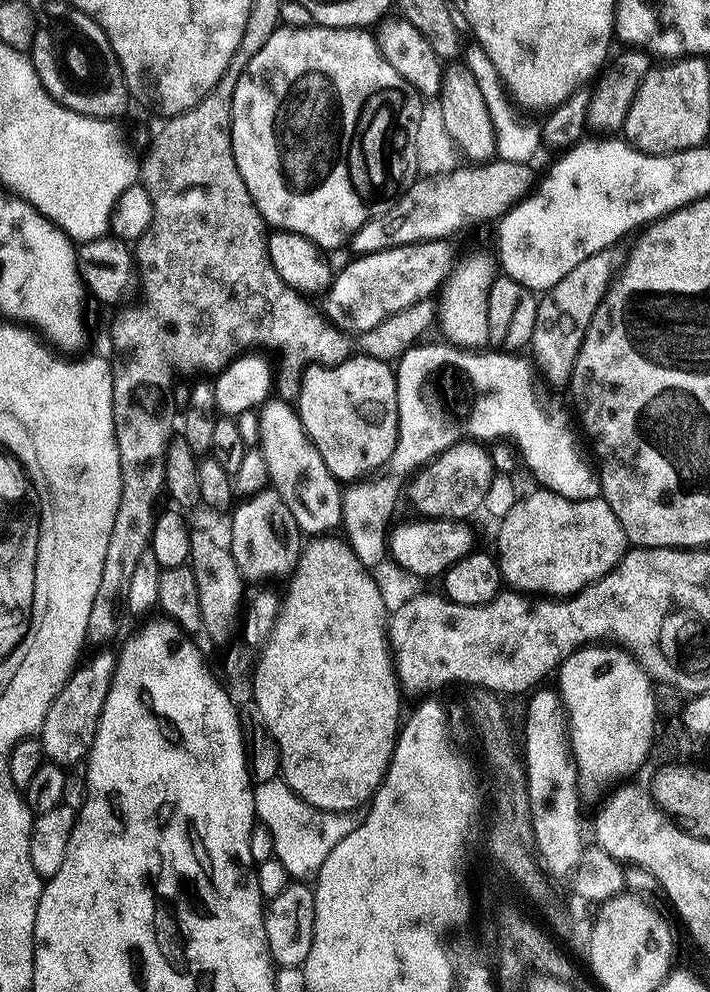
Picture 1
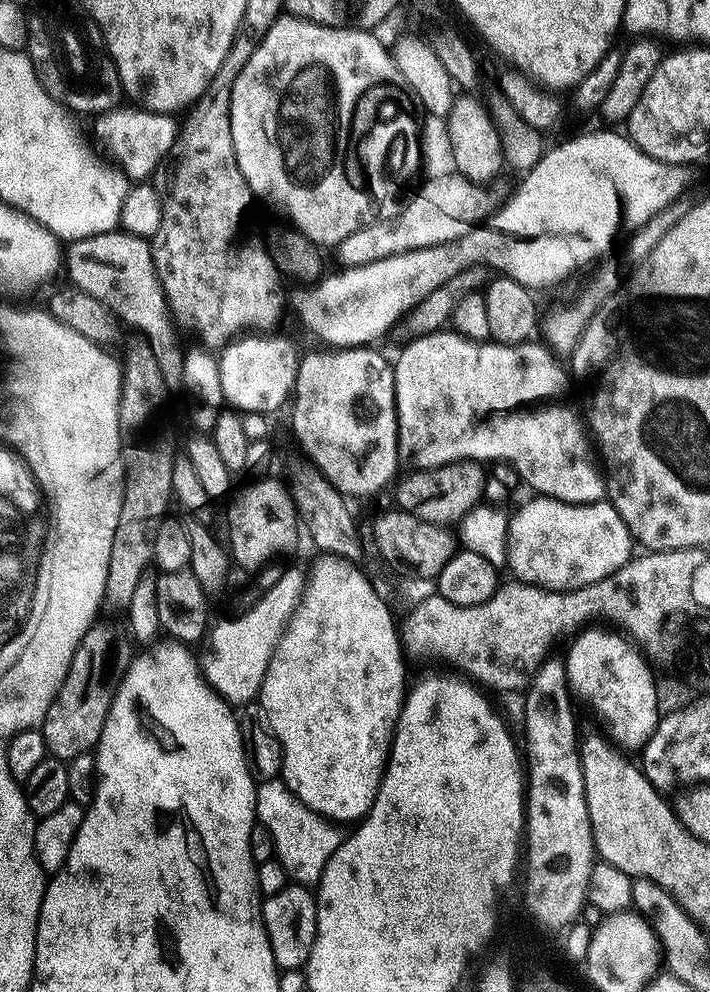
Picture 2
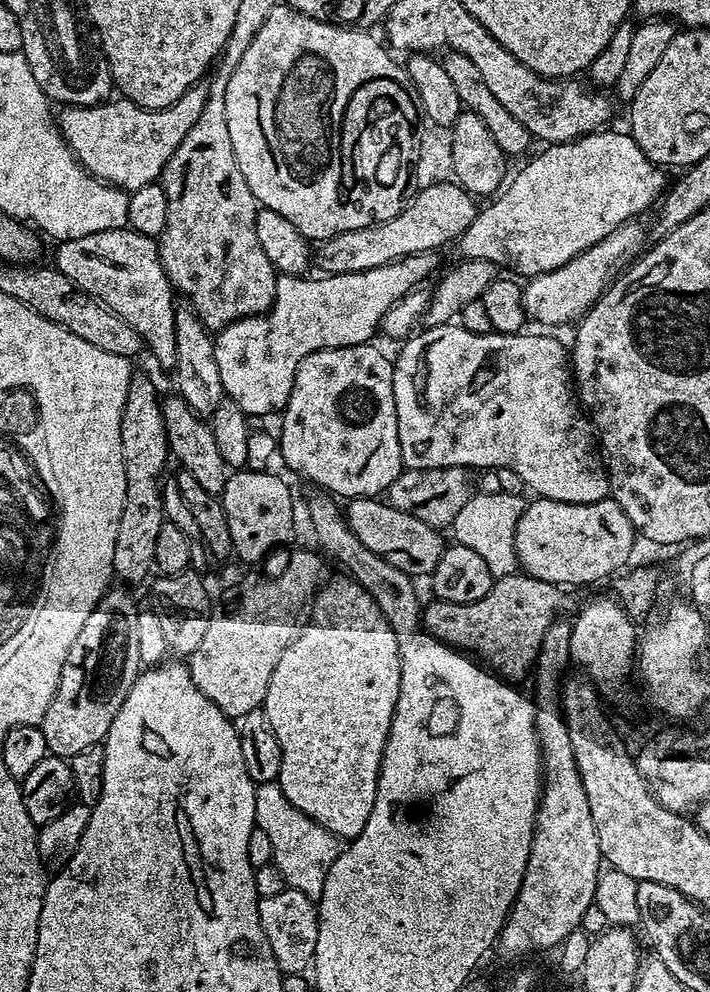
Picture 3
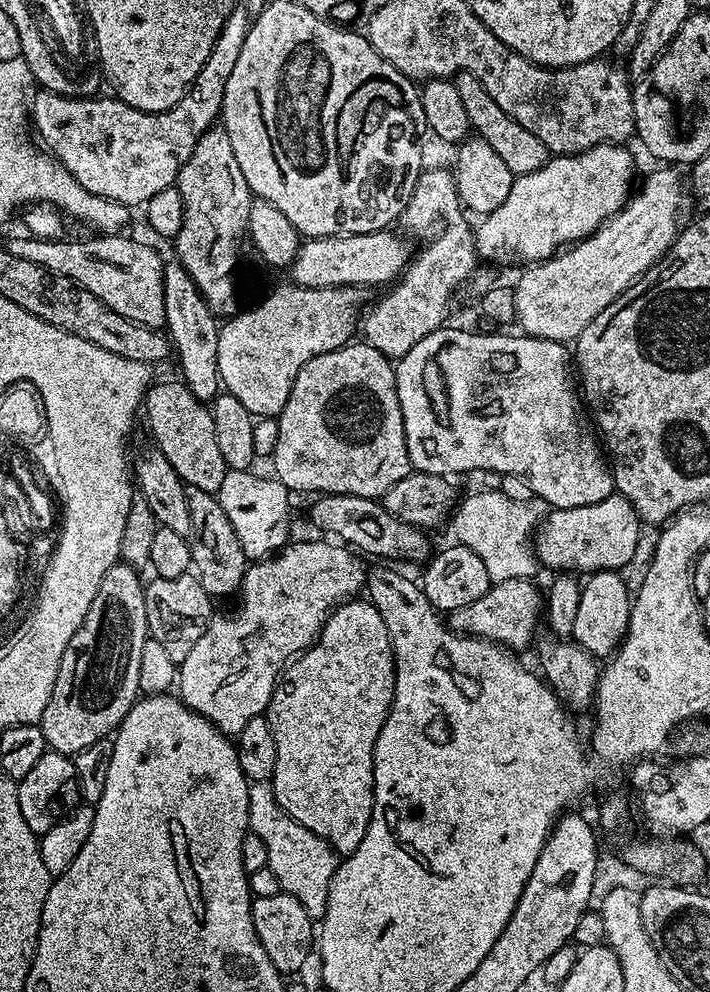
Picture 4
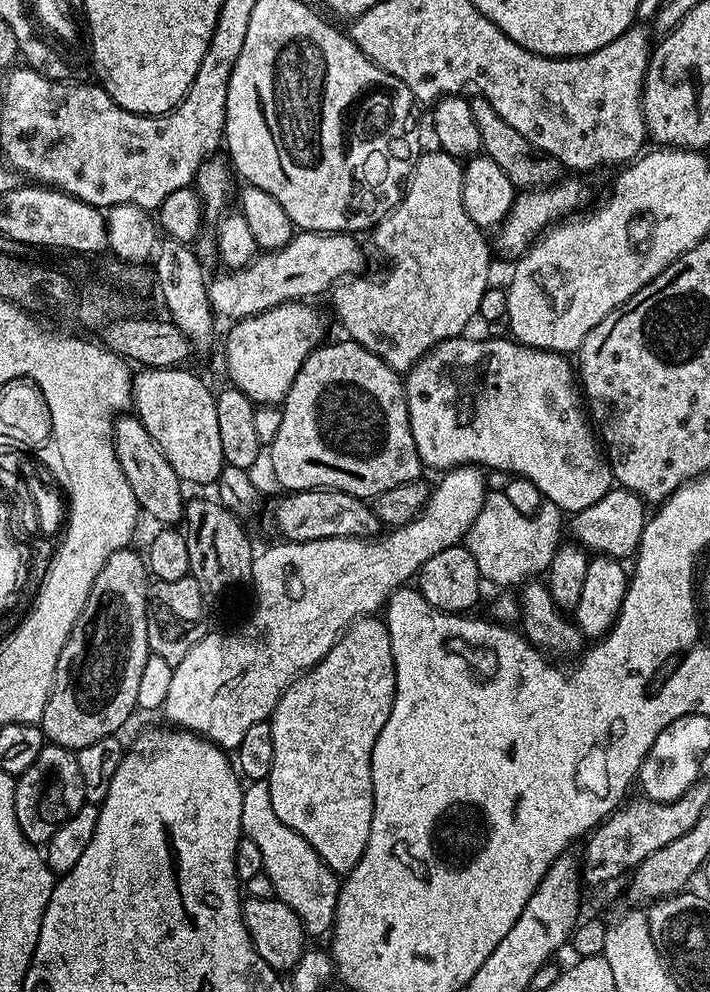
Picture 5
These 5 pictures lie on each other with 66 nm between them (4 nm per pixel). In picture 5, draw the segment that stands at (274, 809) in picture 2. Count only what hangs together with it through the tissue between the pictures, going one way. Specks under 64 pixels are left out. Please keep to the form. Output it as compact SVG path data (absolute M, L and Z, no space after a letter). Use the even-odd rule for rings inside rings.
M267 780L251 781L244 789L244 798L242 800L242 826L240 827L243 835L258 846L262 854L262 866L266 875L272 883L272 890L275 899L286 902L294 914L304 923L305 933L320 936L331 929L332 923L336 920L336 903L340 893L341 881L337 873L322 862L322 858L278 814L274 814L274 806L270 802L270 790Z

